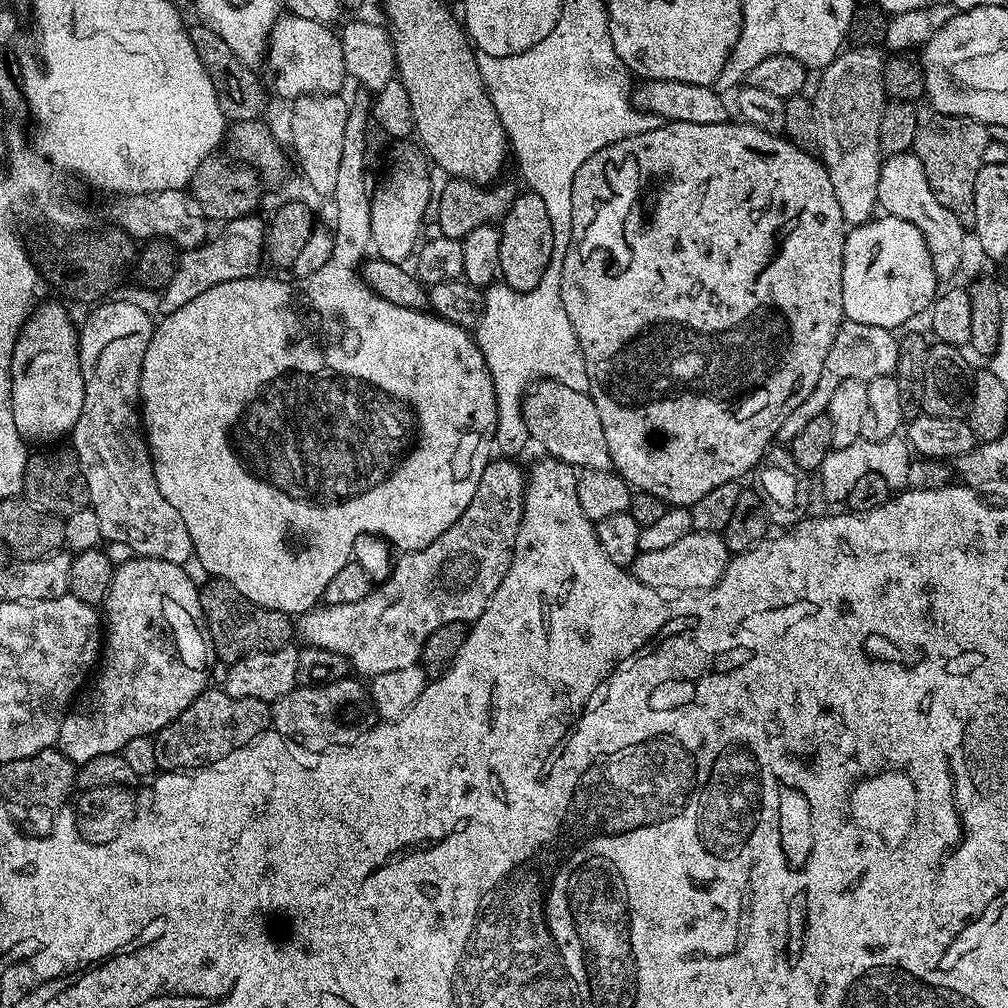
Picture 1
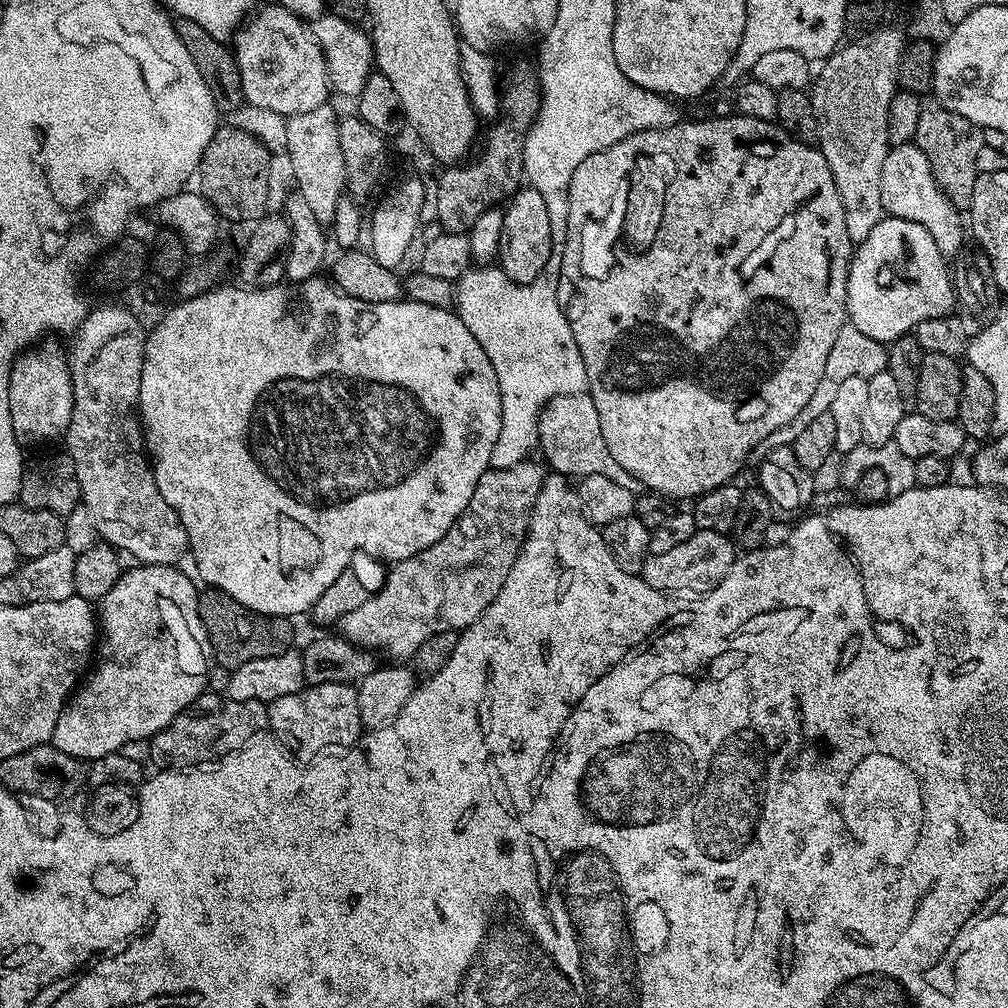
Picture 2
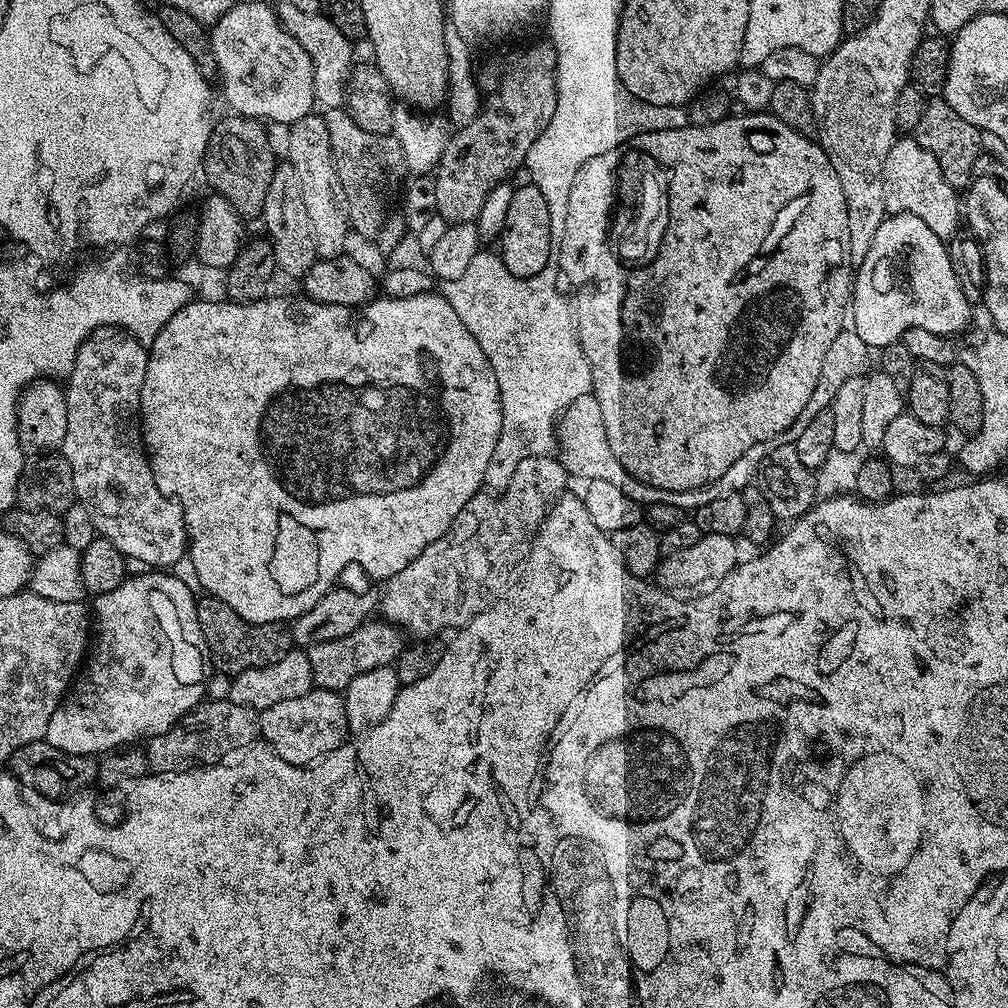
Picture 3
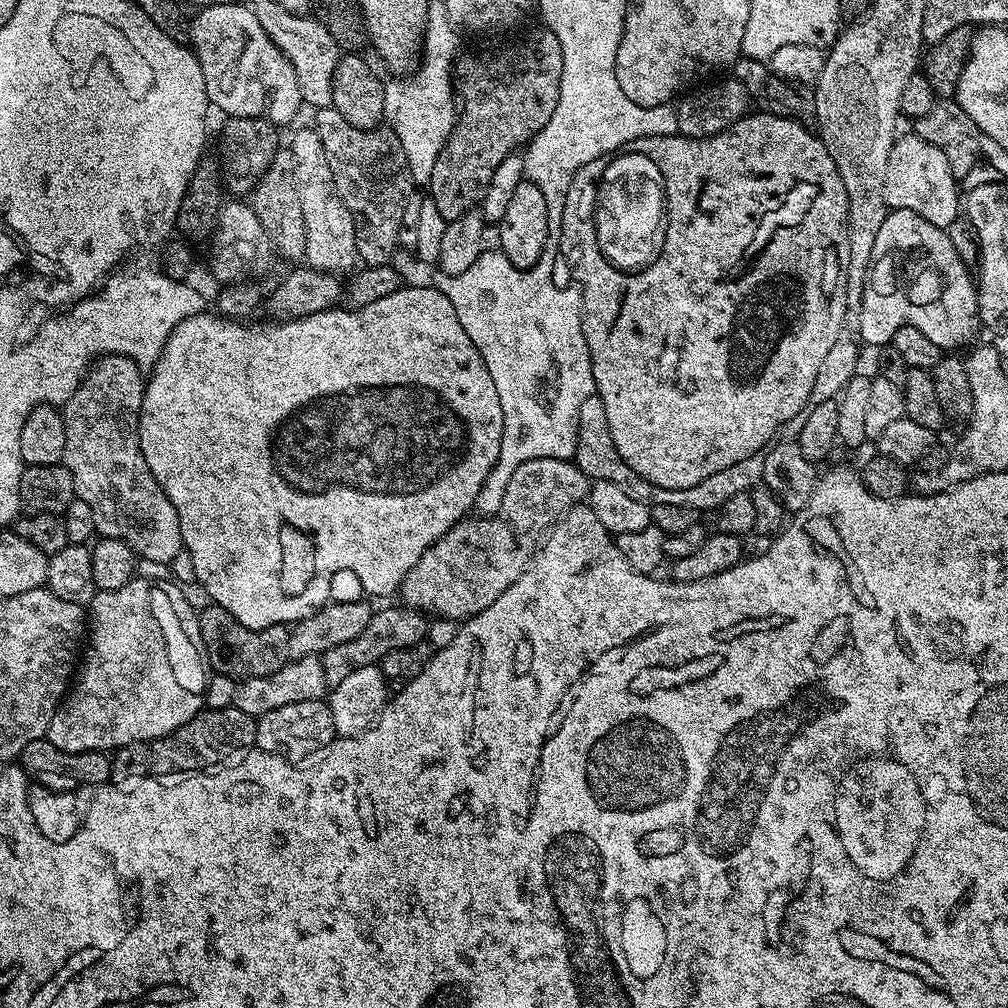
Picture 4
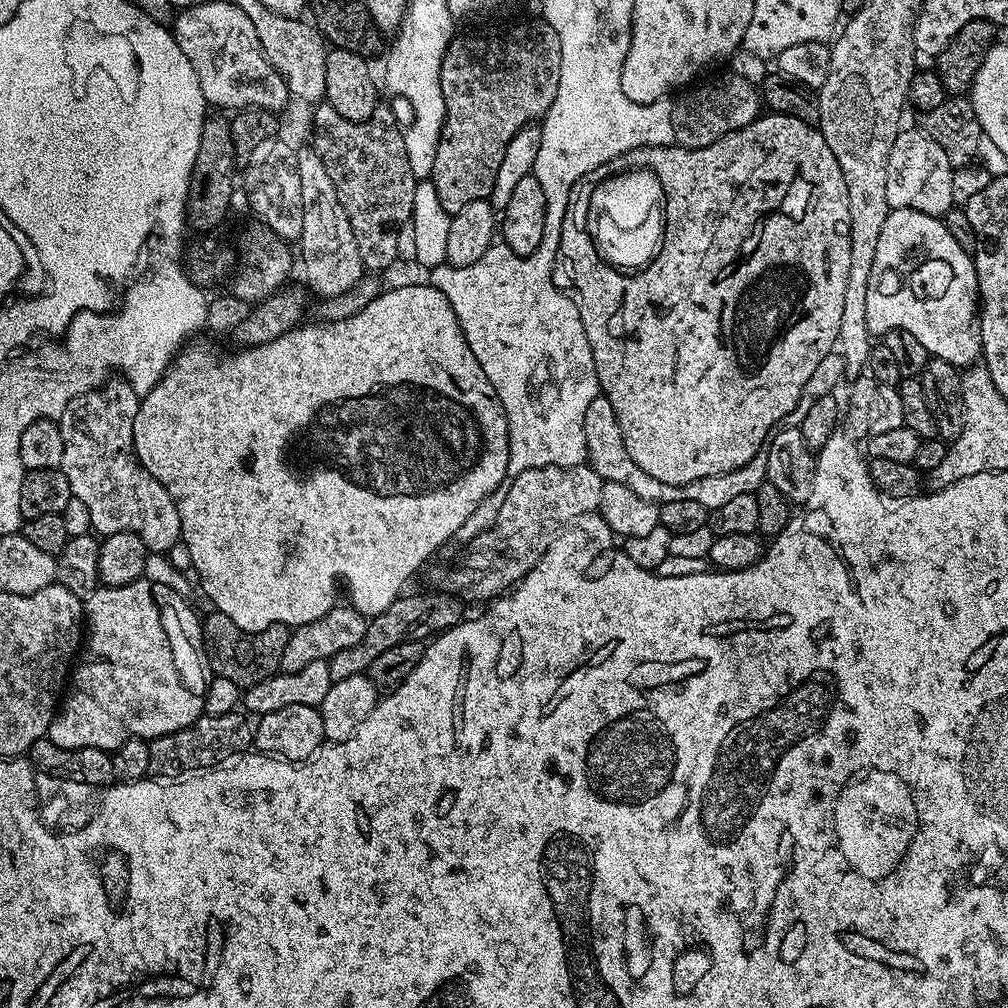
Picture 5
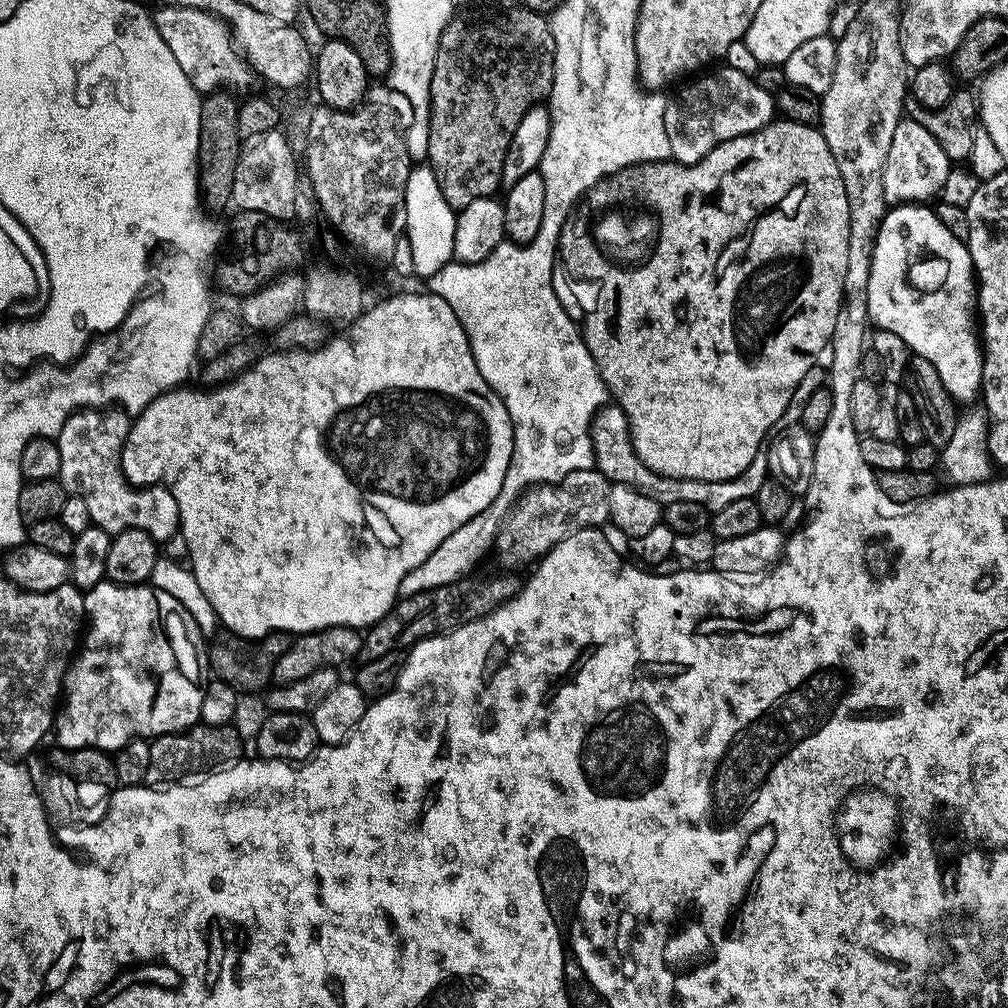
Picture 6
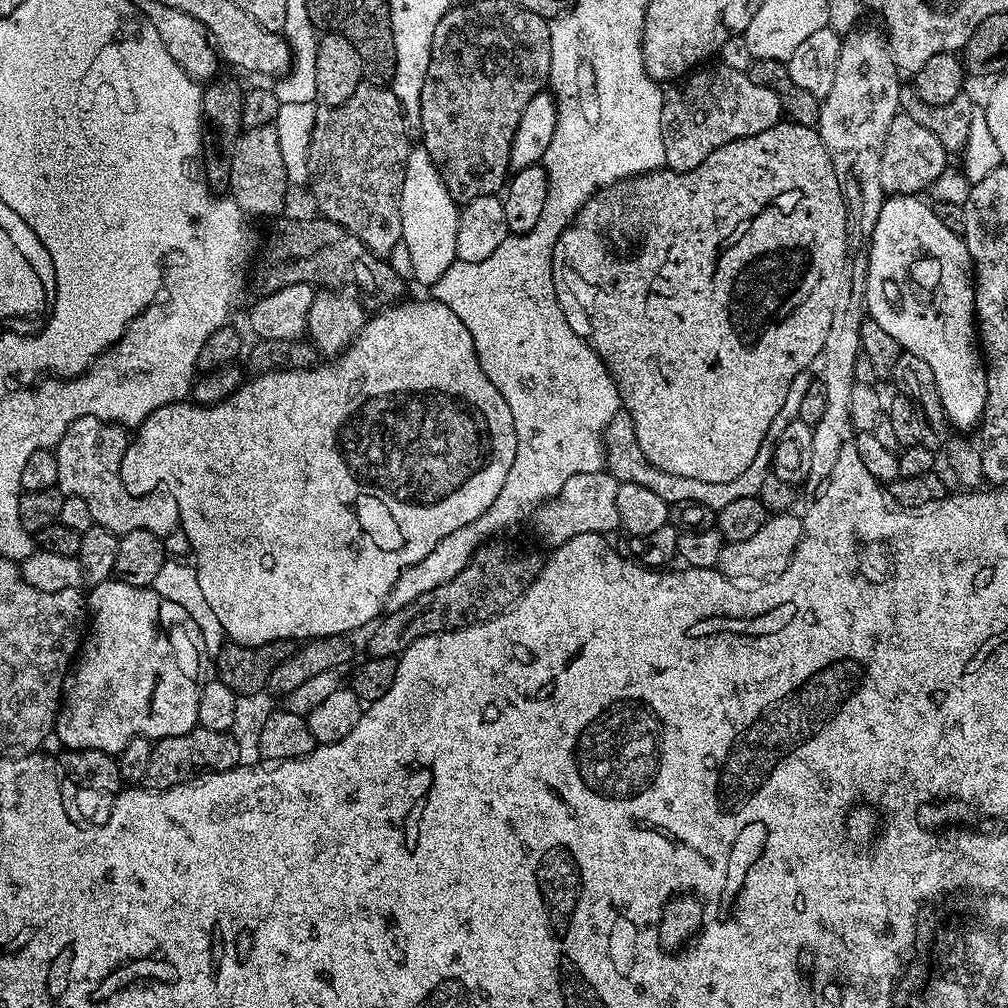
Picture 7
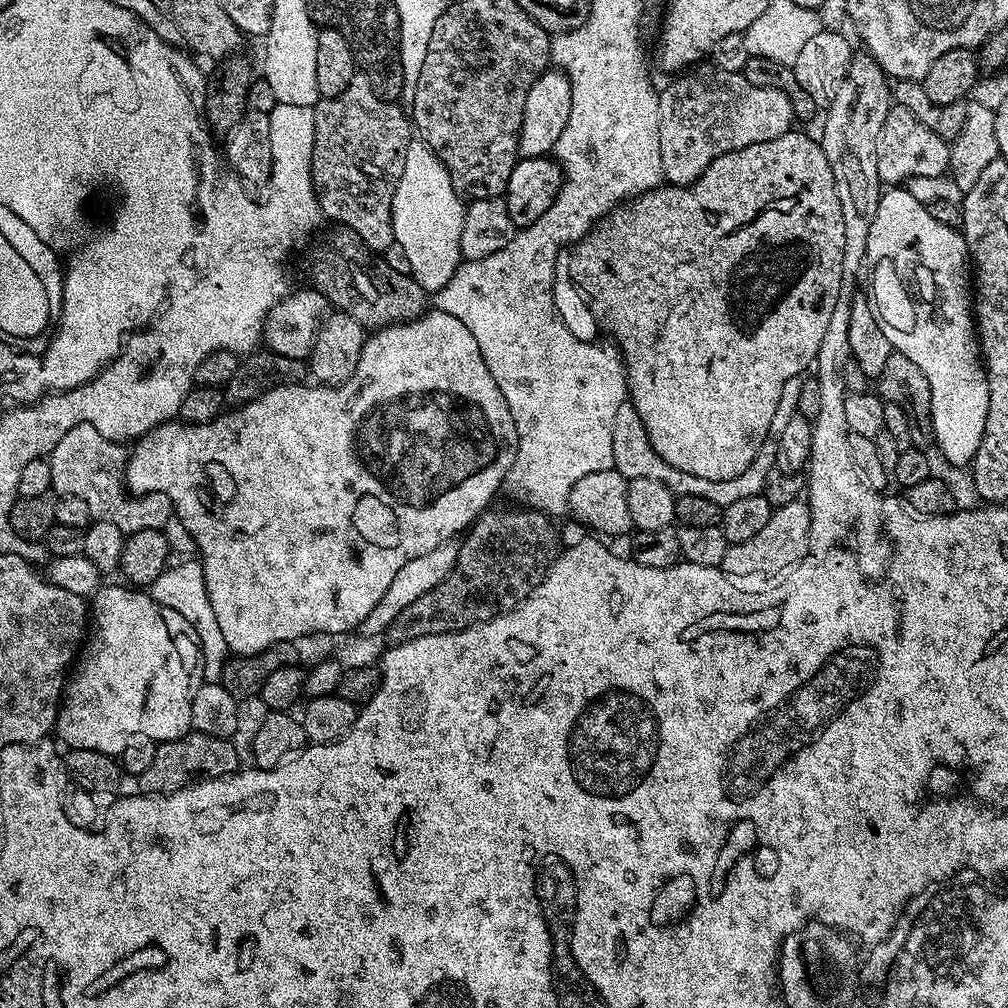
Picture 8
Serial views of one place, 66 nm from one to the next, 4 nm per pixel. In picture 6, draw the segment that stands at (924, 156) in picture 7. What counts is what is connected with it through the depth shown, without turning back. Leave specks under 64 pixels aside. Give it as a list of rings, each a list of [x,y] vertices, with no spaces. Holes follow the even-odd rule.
[[[901,118],[898,126],[894,126],[894,138],[890,138],[890,154],[886,154],[886,166],[882,170],[884,201],[889,206],[935,201],[941,195],[949,169],[946,150],[934,142],[934,134],[930,134],[930,130],[918,122]]]

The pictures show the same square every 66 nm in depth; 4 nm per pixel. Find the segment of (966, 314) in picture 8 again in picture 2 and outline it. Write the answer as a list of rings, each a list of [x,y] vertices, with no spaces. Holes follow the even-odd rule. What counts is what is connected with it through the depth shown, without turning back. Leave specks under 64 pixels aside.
[[[888,216],[870,230],[868,237],[855,245],[852,264],[848,268],[848,314],[847,319],[866,338],[874,338],[879,344],[888,346],[900,336],[909,335],[918,322],[941,319],[957,307],[954,276],[949,261],[934,246],[934,238],[918,226],[918,222],[903,220],[897,216]]]

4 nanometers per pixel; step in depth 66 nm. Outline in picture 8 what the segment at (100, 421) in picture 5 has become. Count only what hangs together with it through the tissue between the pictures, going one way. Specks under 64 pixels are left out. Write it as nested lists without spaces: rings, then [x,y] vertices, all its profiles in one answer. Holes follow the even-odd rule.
[[[76,424],[64,436],[51,445],[52,456],[47,457],[50,466],[50,478],[52,479],[52,492],[56,496],[73,496],[82,498],[86,506],[90,506],[90,514],[93,520],[109,520],[114,522],[126,534],[137,532],[138,530],[150,530],[158,528],[163,530],[168,520],[173,519],[172,503],[166,494],[161,492],[151,492],[149,496],[133,496],[129,493],[124,482],[124,465],[126,463],[125,449],[120,449],[121,445],[115,440],[108,440],[94,426],[89,424]]]

